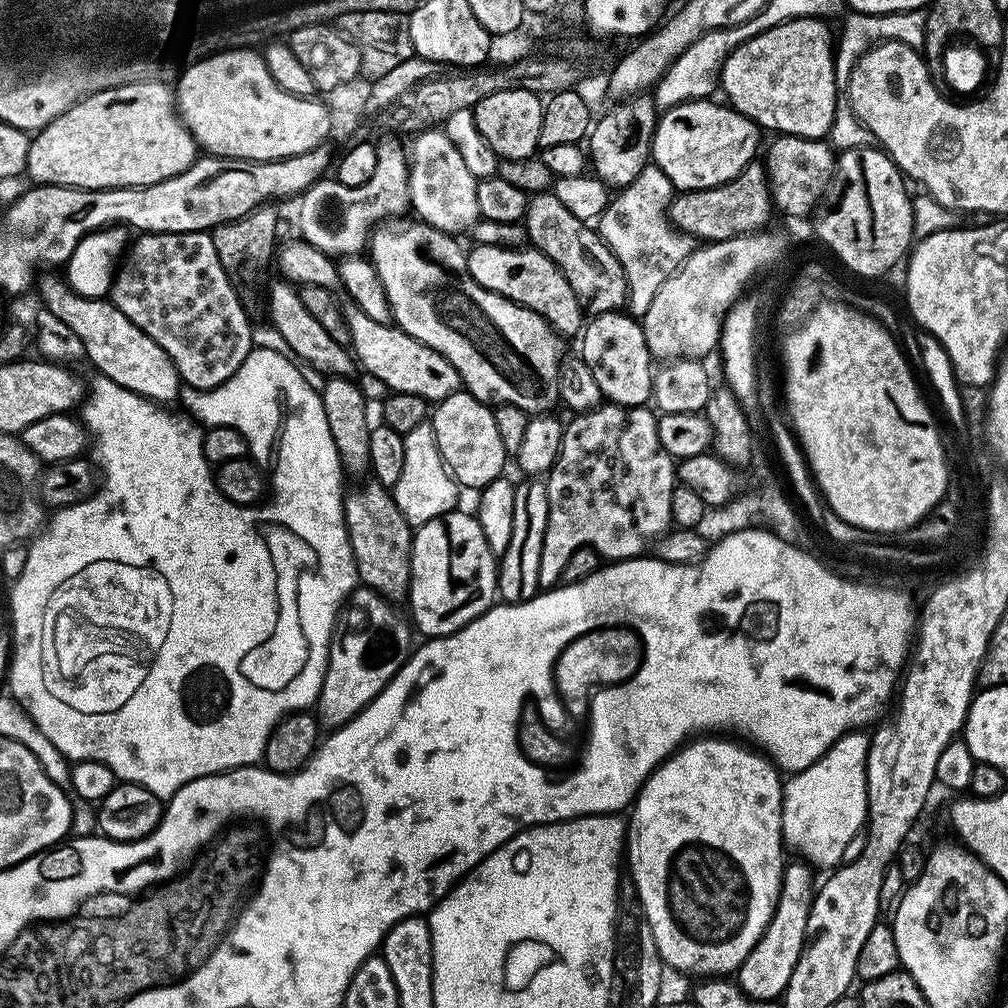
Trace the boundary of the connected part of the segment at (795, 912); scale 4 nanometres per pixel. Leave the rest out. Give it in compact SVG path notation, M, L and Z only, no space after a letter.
M807 862L800 864L785 863L784 876L780 880L780 897L776 903L774 914L754 950L746 954L742 966L734 973L735 983L739 984L744 995L753 1002L762 1000L779 1001L790 982L790 974L794 974L794 966L798 966L798 958L804 949L806 922L810 918L814 883L812 884L813 865Z

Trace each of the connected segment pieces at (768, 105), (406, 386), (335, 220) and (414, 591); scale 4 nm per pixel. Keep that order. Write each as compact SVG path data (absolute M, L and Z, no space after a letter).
M803 16L774 26L750 38L726 58L718 77L719 87L724 87L727 103L744 116L749 116L761 129L777 128L785 136L801 136L818 140L829 135L835 118L838 85L836 82L834 32L828 29L827 19L820 16Z
M345 303L343 310L344 321L352 339L350 351L357 365L361 369L365 368L374 379L381 380L388 390L418 394L429 402L439 402L461 391L462 381L458 370L454 370L454 366L450 366L442 354L433 352L430 346L422 342L407 339L404 331L392 324L374 322L374 318L362 314L357 304Z
M388 139L392 140L376 144L378 166L370 182L351 188L342 186L335 178L321 178L299 197L299 235L310 246L333 258L359 256L365 251L377 224L387 221L389 217L396 218L399 212L409 211L408 153L405 145L396 141L399 139Z
M453 510L419 525L412 538L412 581L406 604L412 607L411 623L421 637L449 636L493 607L498 596L498 557L490 550L486 534L471 511Z

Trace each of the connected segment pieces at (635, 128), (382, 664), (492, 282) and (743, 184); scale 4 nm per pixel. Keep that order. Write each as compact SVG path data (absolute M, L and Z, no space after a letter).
M651 95L629 96L623 102L611 105L613 108L604 117L597 119L590 129L586 140L586 152L595 175L605 184L619 190L634 182L638 174L650 160L652 135L656 129L658 109Z
M360 586L340 609L332 628L332 641L328 643L328 668L318 701L318 719L325 729L335 730L353 720L408 659L414 632L409 621L392 608L395 607L383 596Z
M477 244L467 253L468 273L486 290L504 296L515 304L523 304L525 308L534 310L561 337L573 338L581 335L586 323L586 313L581 308L574 290L570 290L570 282L562 274L562 270L546 254L531 246L498 246Z
M755 160L728 183L673 195L672 204L668 207L668 218L677 232L685 232L695 239L702 238L703 241L716 243L763 229L773 208L765 165Z

